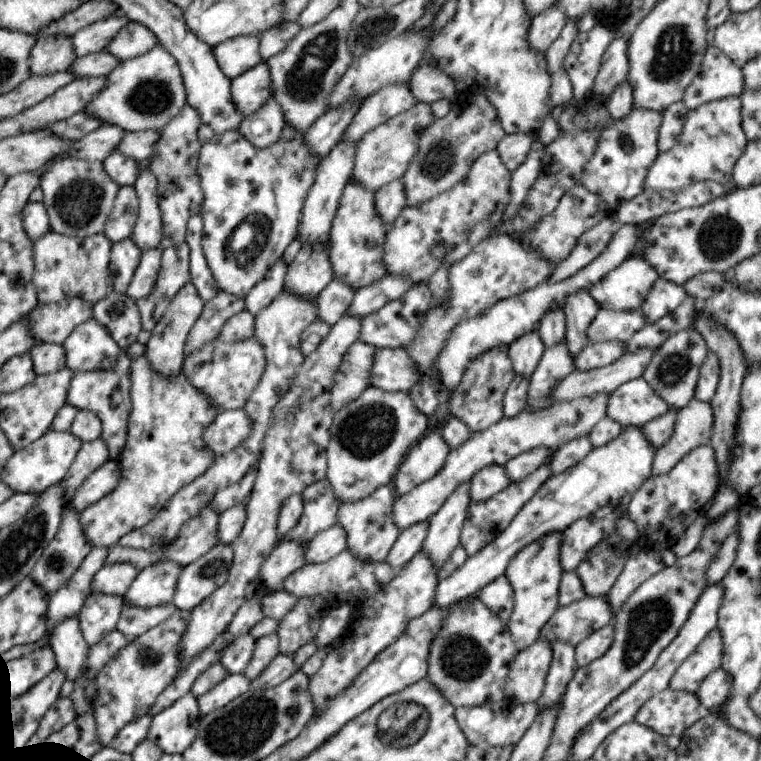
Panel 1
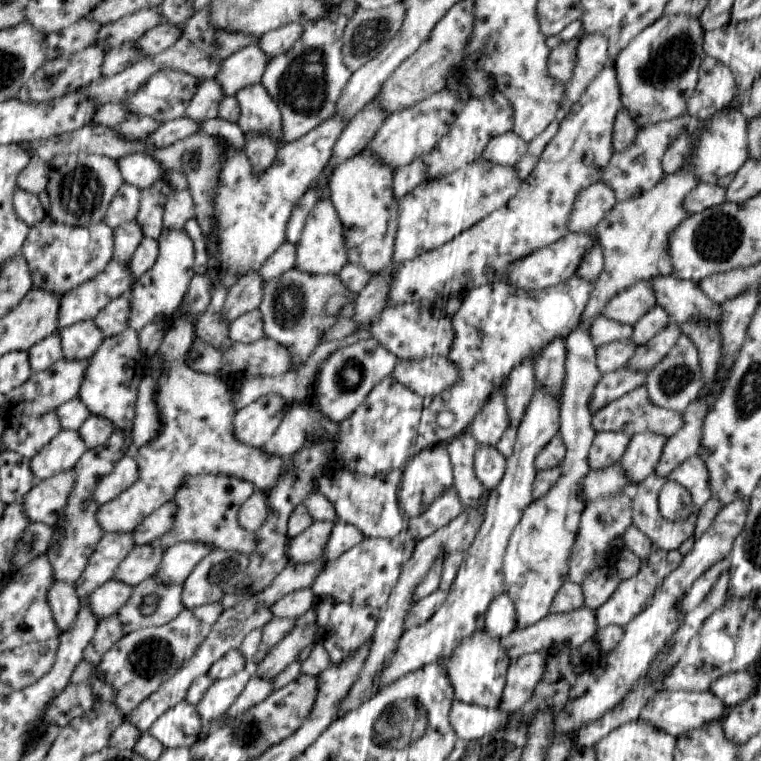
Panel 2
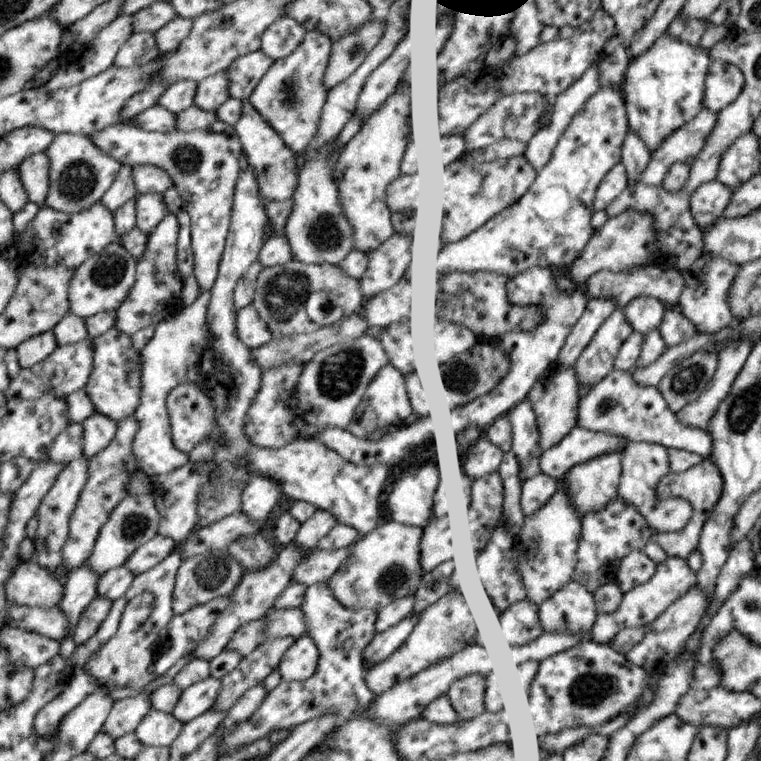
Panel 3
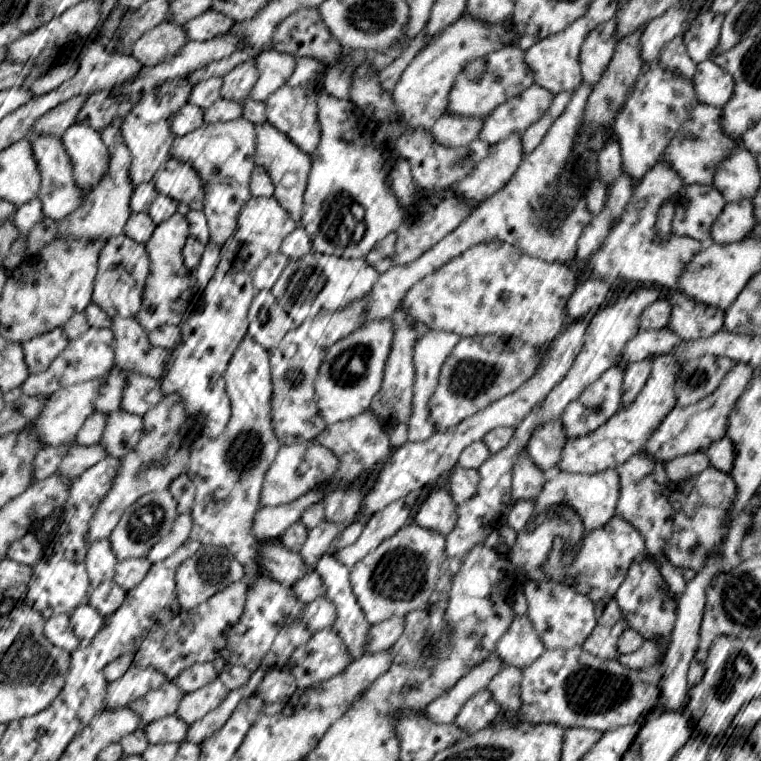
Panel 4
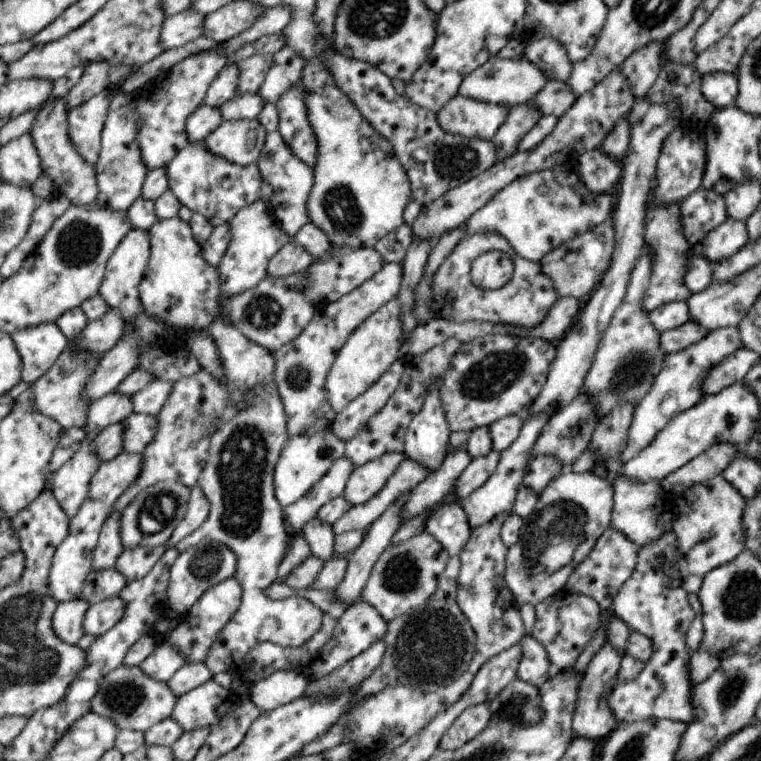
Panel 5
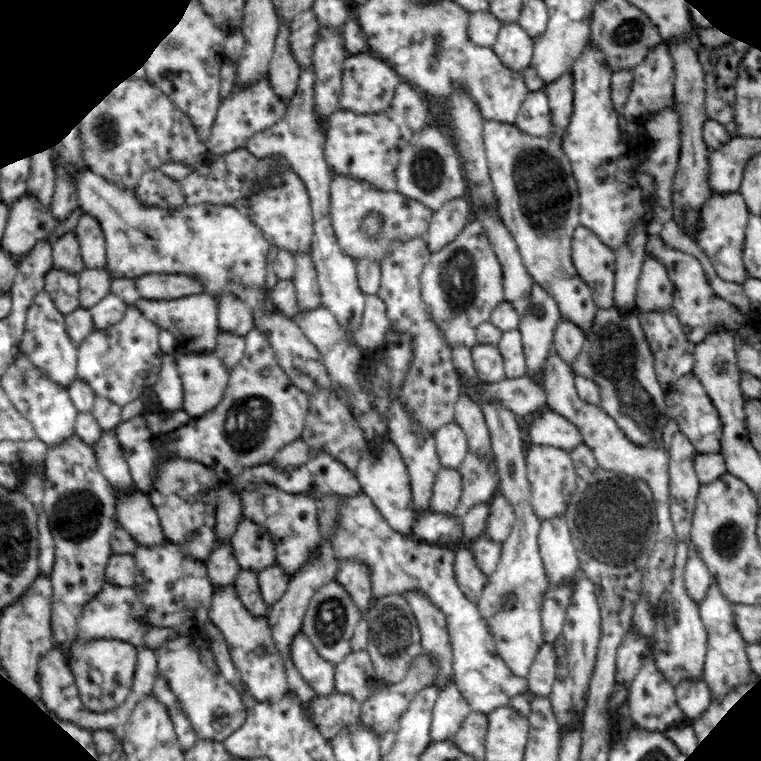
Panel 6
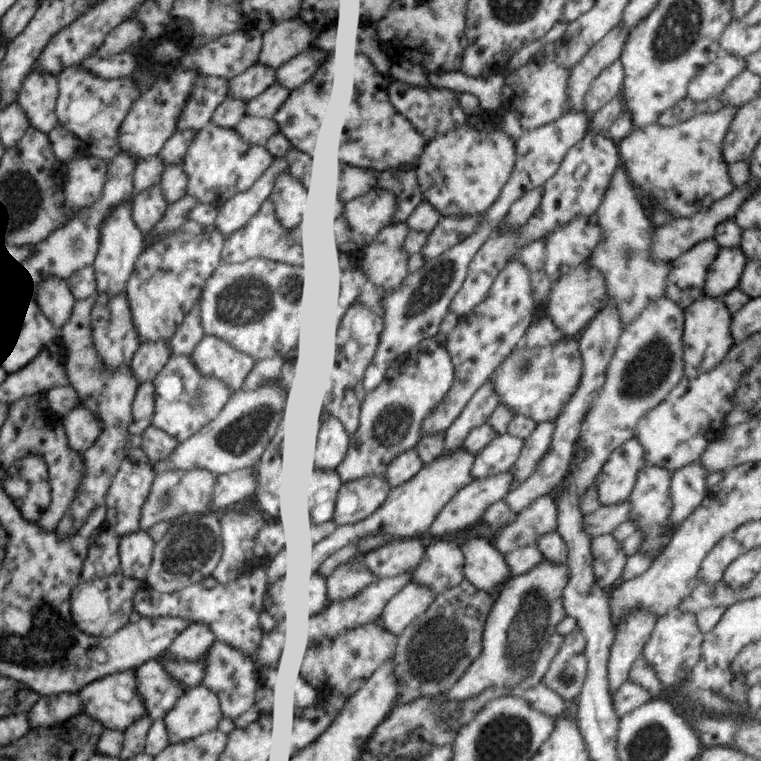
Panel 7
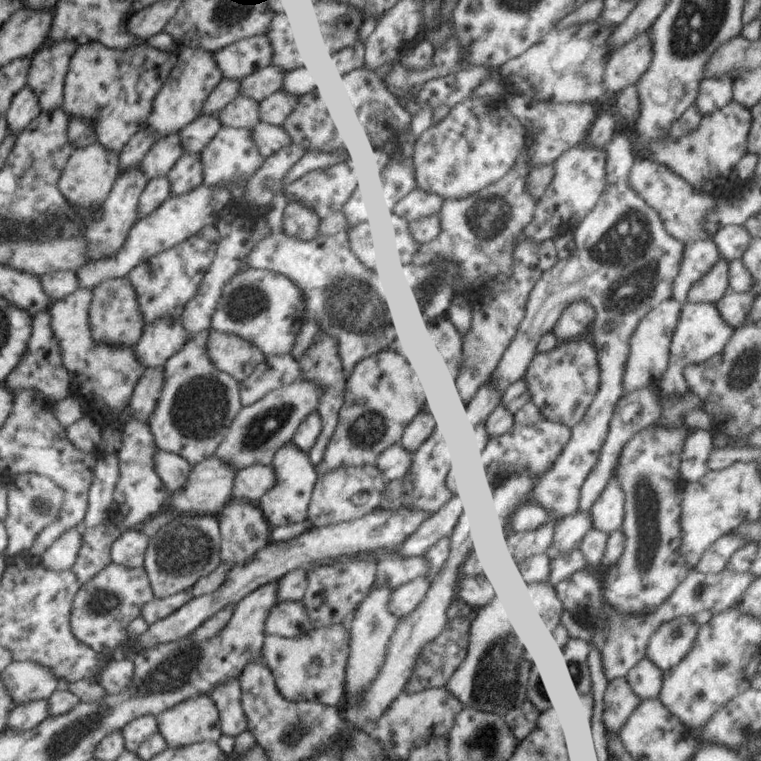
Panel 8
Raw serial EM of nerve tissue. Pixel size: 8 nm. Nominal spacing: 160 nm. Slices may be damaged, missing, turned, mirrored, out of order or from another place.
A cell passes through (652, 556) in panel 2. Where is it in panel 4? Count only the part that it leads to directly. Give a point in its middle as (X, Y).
(603, 643)

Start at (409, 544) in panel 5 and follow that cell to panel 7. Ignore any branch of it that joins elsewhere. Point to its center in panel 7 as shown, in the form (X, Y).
(442, 568)

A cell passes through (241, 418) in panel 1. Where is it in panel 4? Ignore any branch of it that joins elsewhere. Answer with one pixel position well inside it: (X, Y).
(294, 363)

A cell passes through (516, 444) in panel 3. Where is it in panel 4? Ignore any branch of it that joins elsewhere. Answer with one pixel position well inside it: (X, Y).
(528, 481)

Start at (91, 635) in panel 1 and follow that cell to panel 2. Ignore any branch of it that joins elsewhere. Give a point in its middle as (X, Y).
(108, 599)

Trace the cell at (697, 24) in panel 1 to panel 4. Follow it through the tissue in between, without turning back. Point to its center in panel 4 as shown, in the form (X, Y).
(661, 103)

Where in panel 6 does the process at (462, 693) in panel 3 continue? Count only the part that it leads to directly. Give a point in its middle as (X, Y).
(698, 579)

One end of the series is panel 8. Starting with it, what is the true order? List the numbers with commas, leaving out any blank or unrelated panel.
8, 7, 6, 5, 4, 3, 2, 1

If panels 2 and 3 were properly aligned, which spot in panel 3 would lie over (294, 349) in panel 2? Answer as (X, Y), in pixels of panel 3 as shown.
(283, 350)

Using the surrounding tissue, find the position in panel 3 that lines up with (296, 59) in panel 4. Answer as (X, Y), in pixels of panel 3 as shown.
(285, 61)

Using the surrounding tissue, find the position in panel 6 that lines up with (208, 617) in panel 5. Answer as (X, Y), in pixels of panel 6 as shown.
(441, 667)

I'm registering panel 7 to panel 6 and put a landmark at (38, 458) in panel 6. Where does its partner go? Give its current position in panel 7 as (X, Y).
(85, 177)

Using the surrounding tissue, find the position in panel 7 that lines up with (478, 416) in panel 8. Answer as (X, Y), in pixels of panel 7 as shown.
(473, 422)

